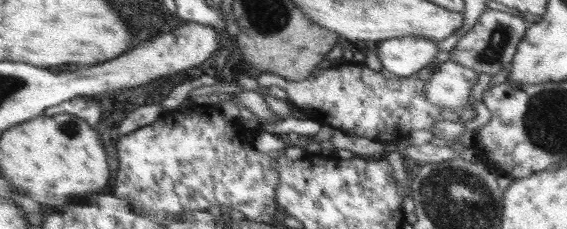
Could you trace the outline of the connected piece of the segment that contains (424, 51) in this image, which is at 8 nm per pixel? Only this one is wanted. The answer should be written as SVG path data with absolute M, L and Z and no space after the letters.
M414 35L394 37L377 43L375 52L384 69L400 77L408 77L436 63L437 43L435 39Z

